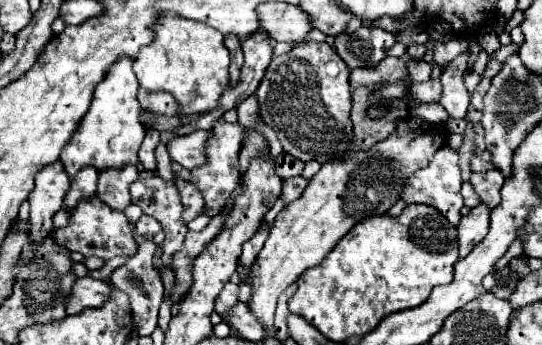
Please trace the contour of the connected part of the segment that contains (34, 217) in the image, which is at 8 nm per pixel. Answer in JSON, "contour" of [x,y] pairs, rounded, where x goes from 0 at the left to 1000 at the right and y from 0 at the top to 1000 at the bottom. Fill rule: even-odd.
{"contour":[[[107,464],[77,487],[77,499],[70,499],[66,545],[52,568],[59,696],[77,696],[96,667],[96,626],[114,603],[125,545],[129,545],[129,516],[122,510]]]}

